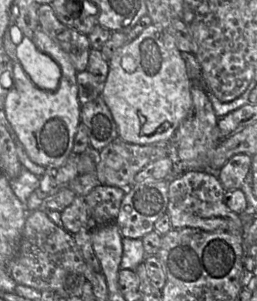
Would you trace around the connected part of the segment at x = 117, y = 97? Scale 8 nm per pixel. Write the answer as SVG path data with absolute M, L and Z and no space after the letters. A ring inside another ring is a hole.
M151 23L111 56L101 96L117 125L118 137L127 143L150 145L172 139L191 107L191 86L174 38L166 29Z

